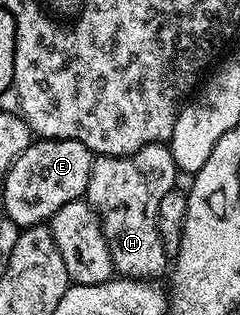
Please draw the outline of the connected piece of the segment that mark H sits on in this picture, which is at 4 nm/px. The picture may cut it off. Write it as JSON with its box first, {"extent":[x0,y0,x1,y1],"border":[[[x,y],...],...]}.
{"extent":[86,144,176,280],"border":[[[164,144],[144,146],[138,152],[124,154],[121,158],[100,156],[93,161],[86,201],[100,217],[100,227],[110,248],[112,268],[119,277],[156,280],[163,270],[165,273],[169,269],[170,256],[162,248],[162,236],[158,232],[158,204],[162,204],[162,196],[173,189],[176,172],[174,156]]]}

